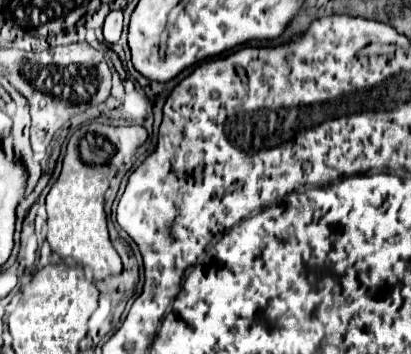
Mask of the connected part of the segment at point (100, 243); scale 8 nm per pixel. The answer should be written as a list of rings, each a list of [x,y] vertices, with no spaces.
[[[95,122],[81,126],[69,138],[63,170],[47,194],[47,242],[51,250],[61,258],[73,258],[79,266],[89,266],[95,280],[119,274],[123,268],[107,234],[103,194],[117,174],[117,158],[135,154],[145,140],[147,130],[143,126],[105,126]]]

